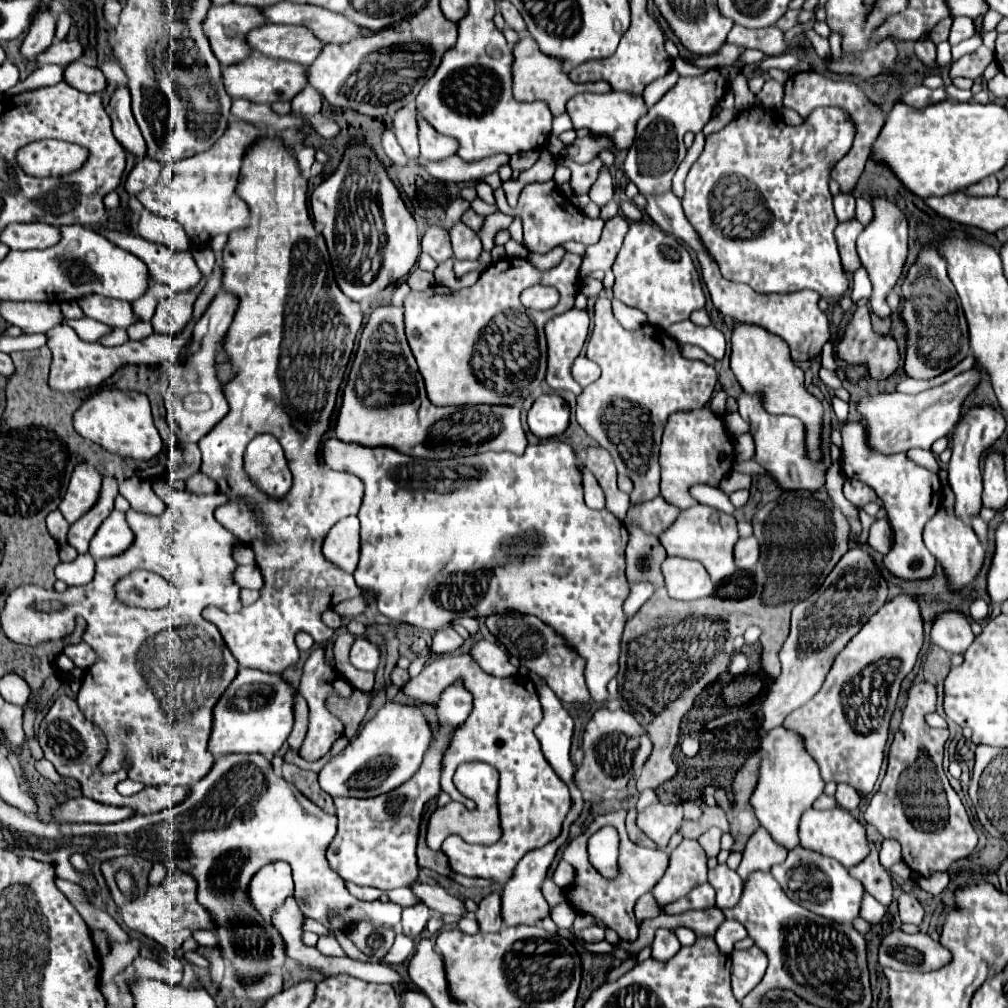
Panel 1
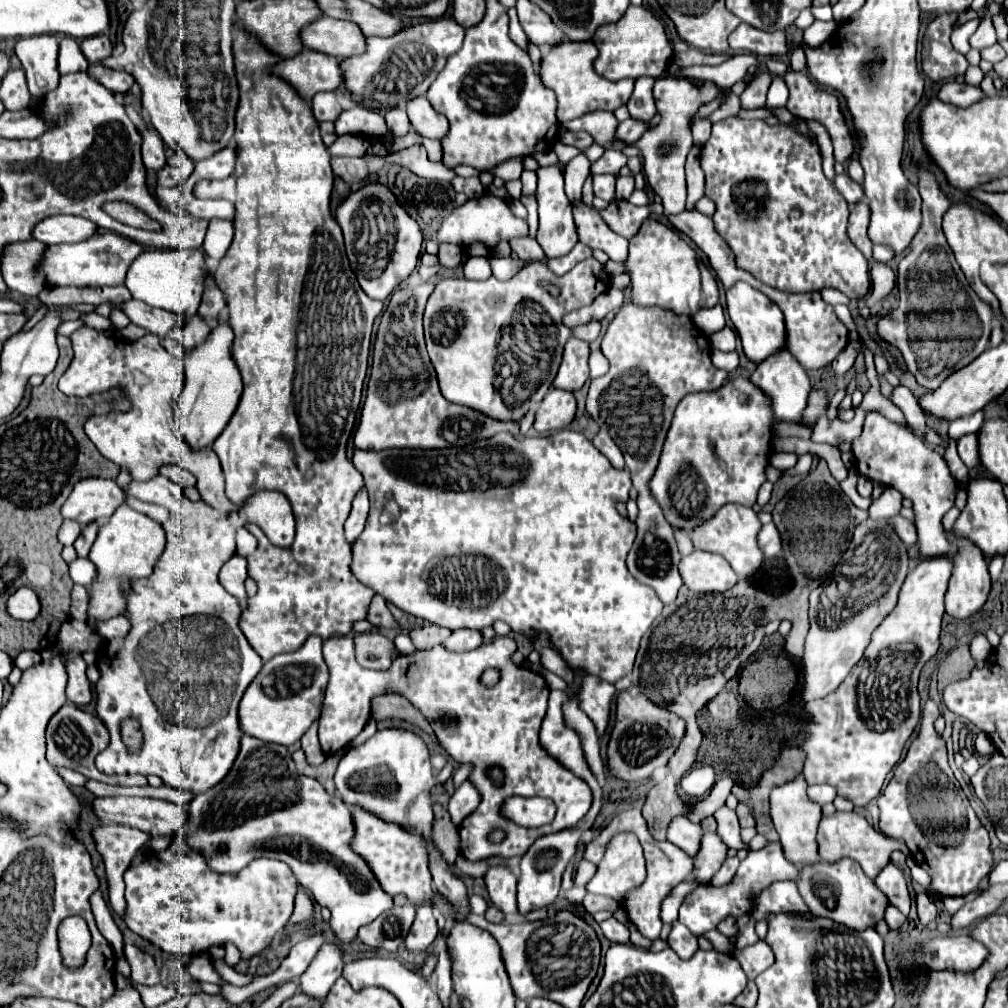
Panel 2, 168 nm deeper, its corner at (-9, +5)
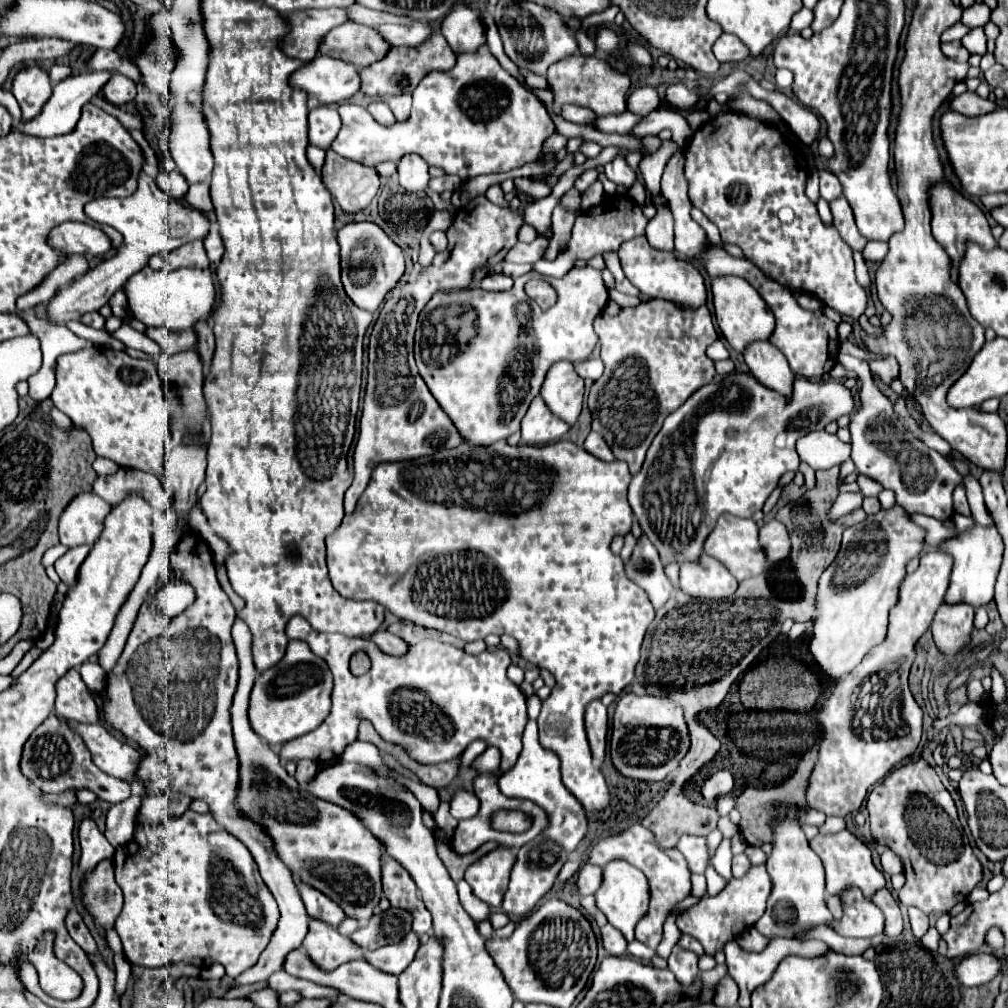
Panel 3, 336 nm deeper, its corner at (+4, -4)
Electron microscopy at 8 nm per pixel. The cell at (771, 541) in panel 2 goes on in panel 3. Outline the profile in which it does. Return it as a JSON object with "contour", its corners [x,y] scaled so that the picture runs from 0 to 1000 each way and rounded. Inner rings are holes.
{"contour":[[[763,517],[753,525],[753,539],[761,547],[761,557],[771,559],[781,555],[785,547],[785,537],[779,527],[779,521],[773,517]]]}

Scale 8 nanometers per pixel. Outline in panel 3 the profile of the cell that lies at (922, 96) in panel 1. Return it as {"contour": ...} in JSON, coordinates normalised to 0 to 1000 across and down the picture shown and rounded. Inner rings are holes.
{"contour":[[[957,90],[955,94],[951,96],[945,96],[941,100],[941,106],[953,114],[959,114],[959,116],[967,116],[967,114],[975,114],[975,112],[981,112],[987,108],[987,102],[983,98],[973,98],[969,92],[961,92]]]}

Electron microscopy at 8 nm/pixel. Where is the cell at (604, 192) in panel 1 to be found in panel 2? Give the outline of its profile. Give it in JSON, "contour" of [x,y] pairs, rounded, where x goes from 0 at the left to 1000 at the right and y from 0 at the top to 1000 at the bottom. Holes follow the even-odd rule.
{"contour":[[[601,149],[597,153],[597,157],[589,161],[587,173],[606,173],[611,175],[613,169],[617,165],[621,165],[621,161],[623,161],[623,157],[617,151],[613,151],[613,149]]]}

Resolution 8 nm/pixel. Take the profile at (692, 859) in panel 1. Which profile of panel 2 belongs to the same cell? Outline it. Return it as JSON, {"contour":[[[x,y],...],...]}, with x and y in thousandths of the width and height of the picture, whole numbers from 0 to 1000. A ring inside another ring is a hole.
{"contour":[[[700,825],[694,847],[688,851],[688,865],[687,869],[694,873],[694,877],[704,875],[704,871],[714,863],[716,855],[720,853],[722,839],[710,825]]]}

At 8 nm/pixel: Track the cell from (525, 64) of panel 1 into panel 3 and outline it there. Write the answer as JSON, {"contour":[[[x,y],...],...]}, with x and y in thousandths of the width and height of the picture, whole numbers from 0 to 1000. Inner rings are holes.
{"contour":[[[570,53],[570,55],[564,55],[545,66],[543,84],[549,92],[547,110],[551,114],[557,114],[557,106],[563,102],[576,104],[586,110],[590,108],[590,114],[614,114],[620,110],[620,98],[622,98],[626,80],[620,72],[606,68],[604,63],[594,59],[592,55],[580,57],[576,53]]]}

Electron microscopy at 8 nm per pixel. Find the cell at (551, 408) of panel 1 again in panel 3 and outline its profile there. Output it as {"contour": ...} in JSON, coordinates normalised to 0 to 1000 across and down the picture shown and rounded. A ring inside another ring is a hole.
{"contour":[[[537,394],[529,396],[523,412],[517,418],[517,438],[525,441],[539,441],[555,438],[564,428],[564,422],[559,416],[551,414]]]}

